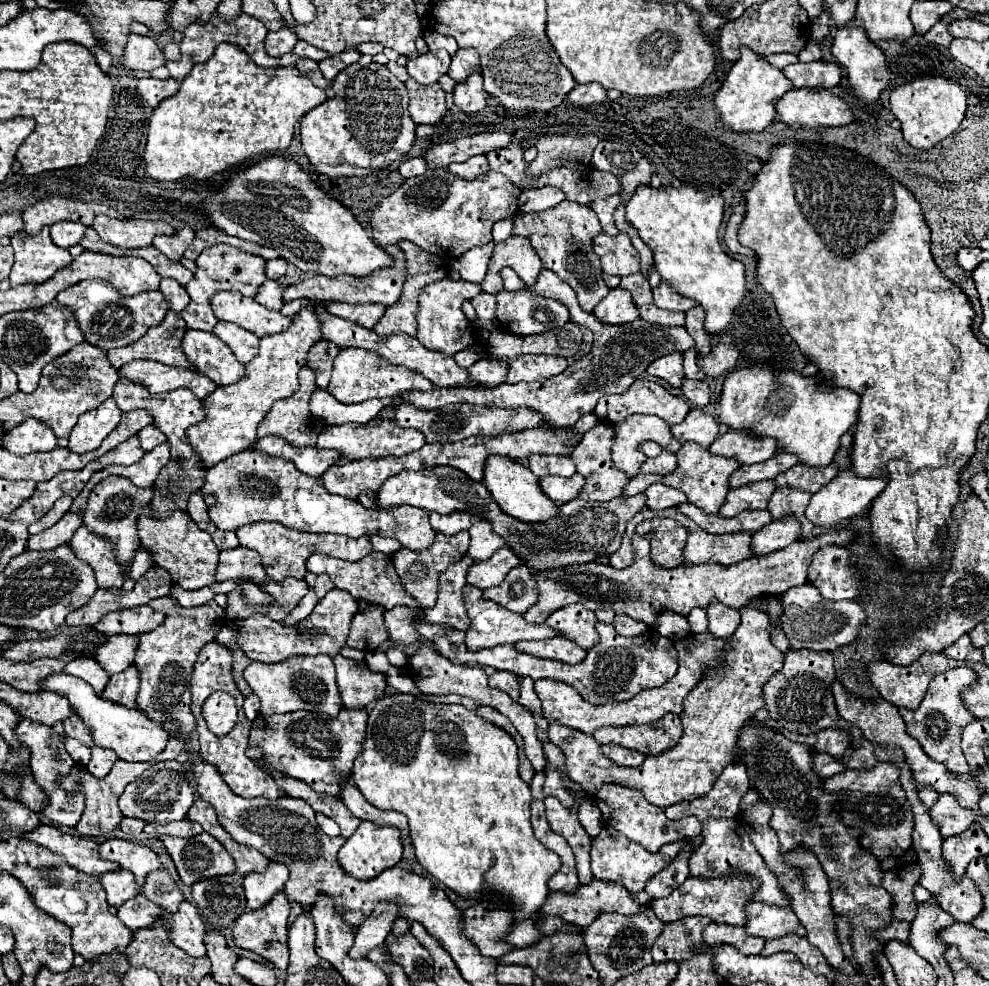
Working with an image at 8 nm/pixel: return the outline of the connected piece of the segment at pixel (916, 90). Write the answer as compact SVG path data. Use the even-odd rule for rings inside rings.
M916 78L890 92L890 110L902 124L904 140L920 150L930 150L948 138L964 120L966 92L946 78Z

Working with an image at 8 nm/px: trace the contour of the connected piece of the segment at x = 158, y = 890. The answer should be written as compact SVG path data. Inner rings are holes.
M156 870L146 878L144 896L168 912L176 912L178 904L184 900L180 888L172 880L172 876L164 870Z

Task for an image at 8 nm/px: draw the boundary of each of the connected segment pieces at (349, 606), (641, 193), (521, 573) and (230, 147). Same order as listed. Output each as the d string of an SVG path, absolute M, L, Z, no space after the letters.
M332 588L322 600L318 600L312 614L298 624L286 626L262 614L254 614L242 620L238 624L238 646L250 660L258 662L280 662L290 656L318 656L318 654L328 654L330 658L334 658L346 646L348 628L356 612L358 606L354 598L346 590Z
M638 186L630 202L626 204L626 220L650 246L654 254L654 266L658 268L662 280L668 282L670 288L674 288L678 294L694 298L704 308L704 326L708 334L718 334L730 324L736 306L744 300L746 294L744 264L730 258L718 242L722 218L724 200L716 194L706 196L692 186Z
M522 564L512 568L500 586L484 590L484 596L516 614L524 614L538 600L538 586L528 566Z
M220 44L208 62L196 64L184 78L180 90L162 100L148 124L148 142L144 150L146 174L154 180L208 180L226 168L238 168L254 158L270 156L286 150L294 136L294 126L312 108L320 106L326 94L312 80L290 68L260 68L254 60L234 44Z

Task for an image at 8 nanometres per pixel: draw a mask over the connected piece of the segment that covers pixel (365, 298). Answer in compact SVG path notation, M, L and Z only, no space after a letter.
M386 246L384 248L388 254L394 256L396 264L392 268L382 268L378 272L372 272L366 278L354 278L354 276L336 276L336 278L328 278L328 276L310 276L298 284L290 284L284 292L284 302L290 302L294 298L314 298L320 302L350 302L350 304L372 304L378 302L382 306L390 306L398 300L398 296L402 294L402 284L406 280L406 256L400 252L398 246Z

